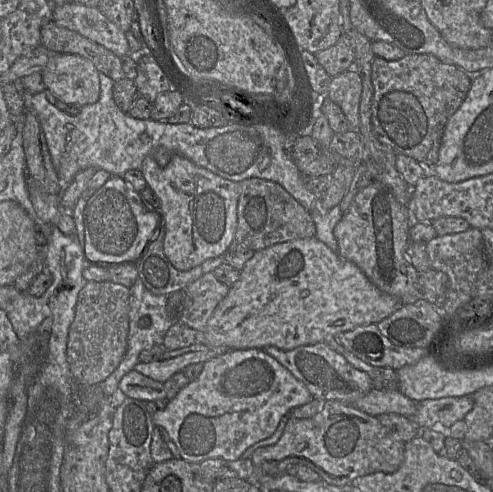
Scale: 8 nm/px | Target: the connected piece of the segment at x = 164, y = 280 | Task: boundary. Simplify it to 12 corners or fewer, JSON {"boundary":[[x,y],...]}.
{"boundary":[[162,215],[157,238],[135,262],[153,294],[168,296],[213,272],[224,255],[189,270],[176,269],[163,250]]}

